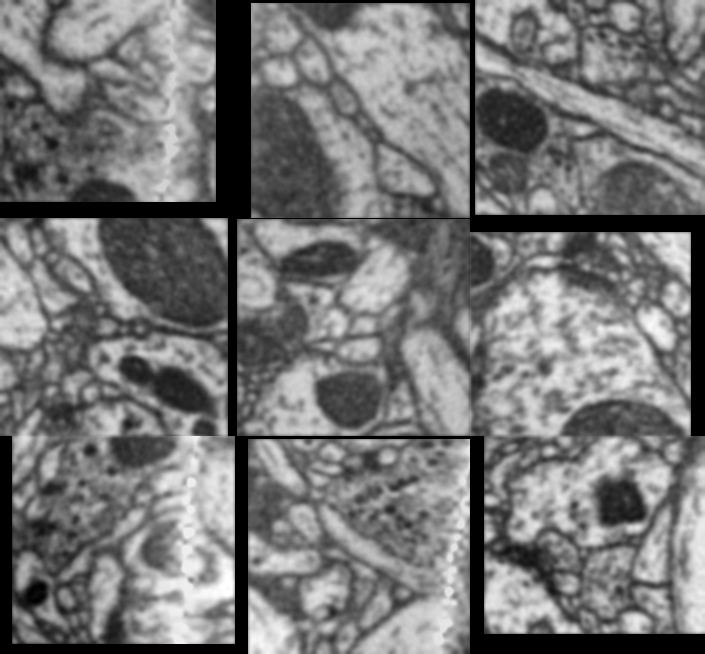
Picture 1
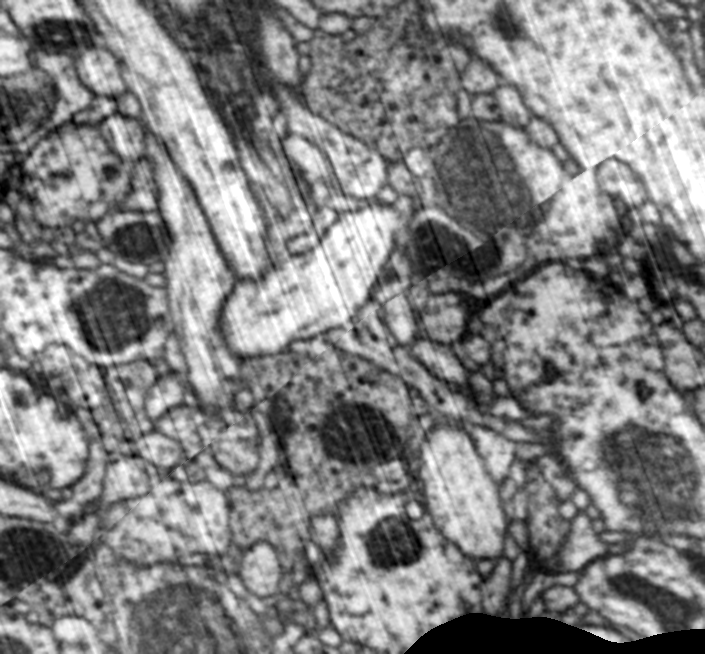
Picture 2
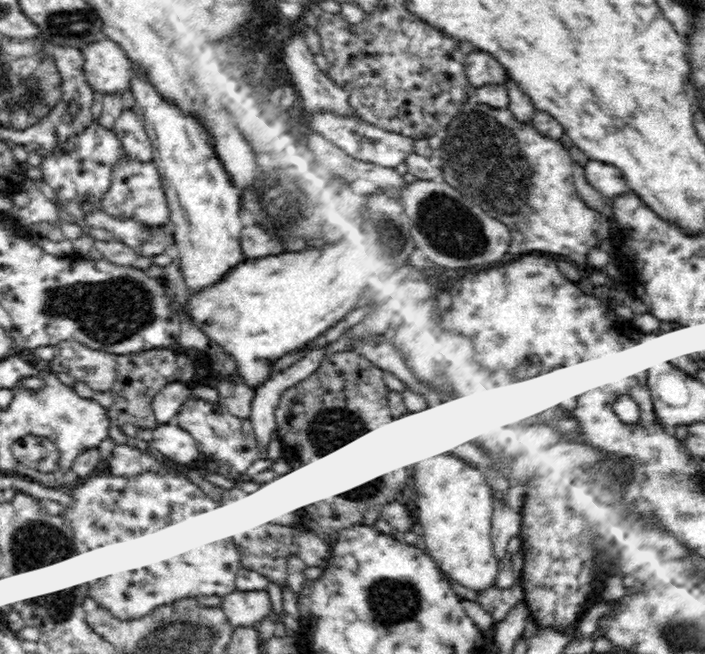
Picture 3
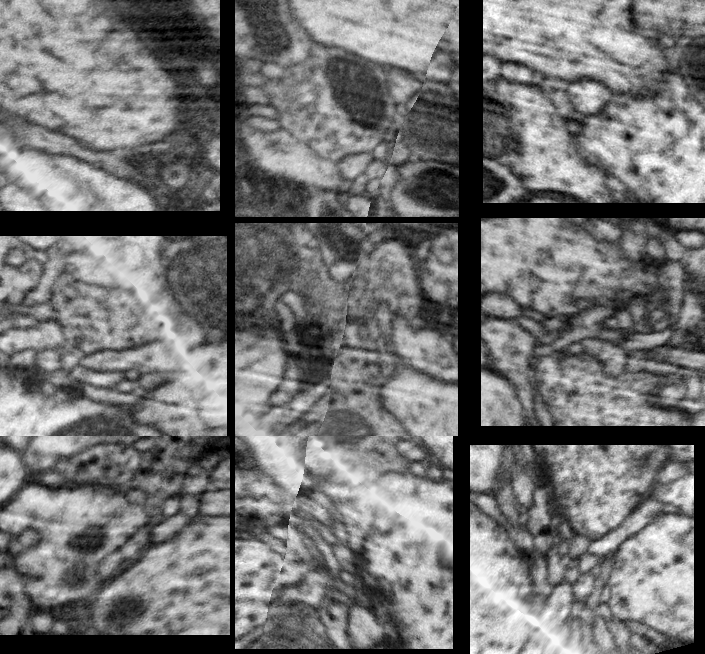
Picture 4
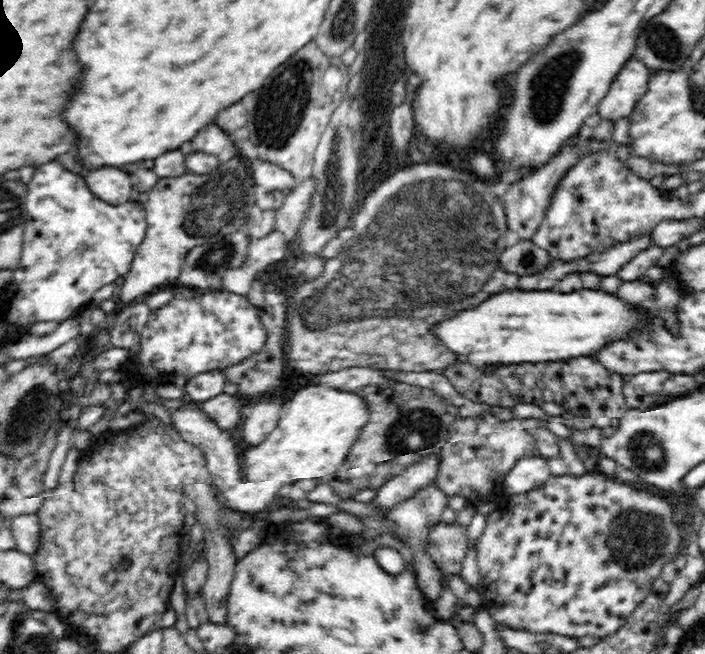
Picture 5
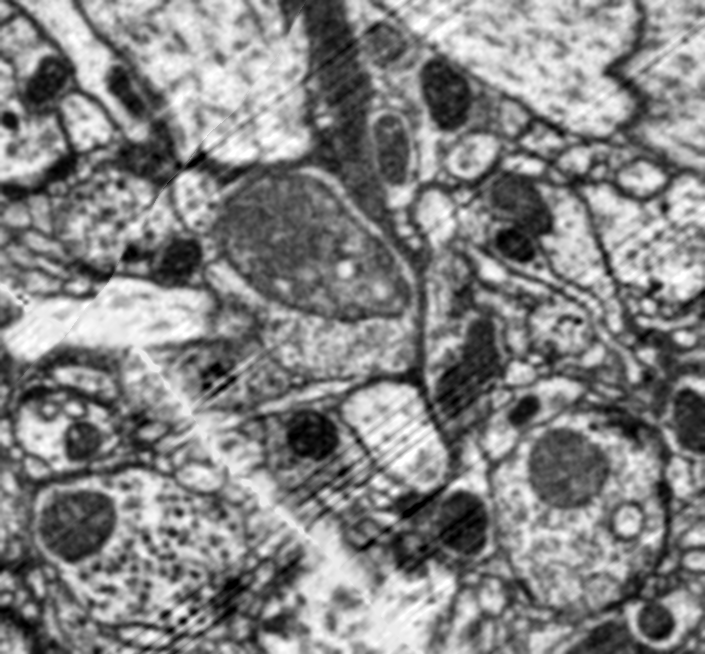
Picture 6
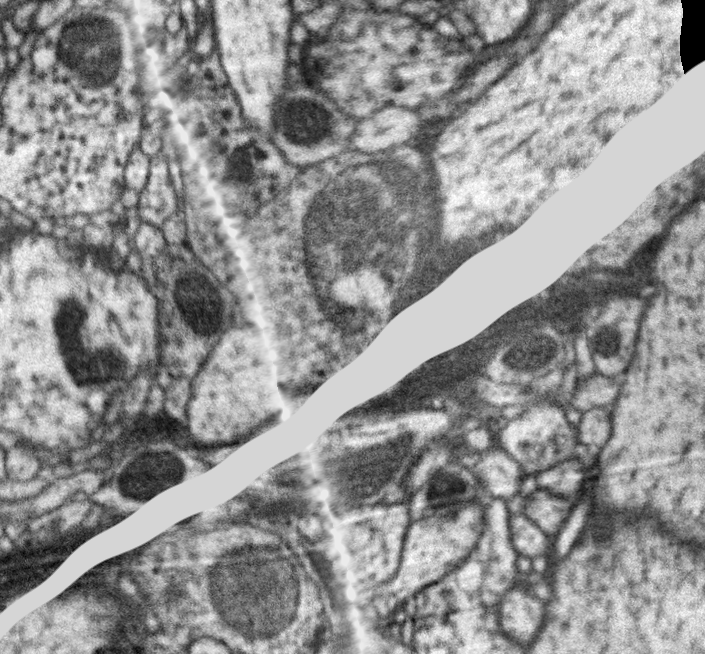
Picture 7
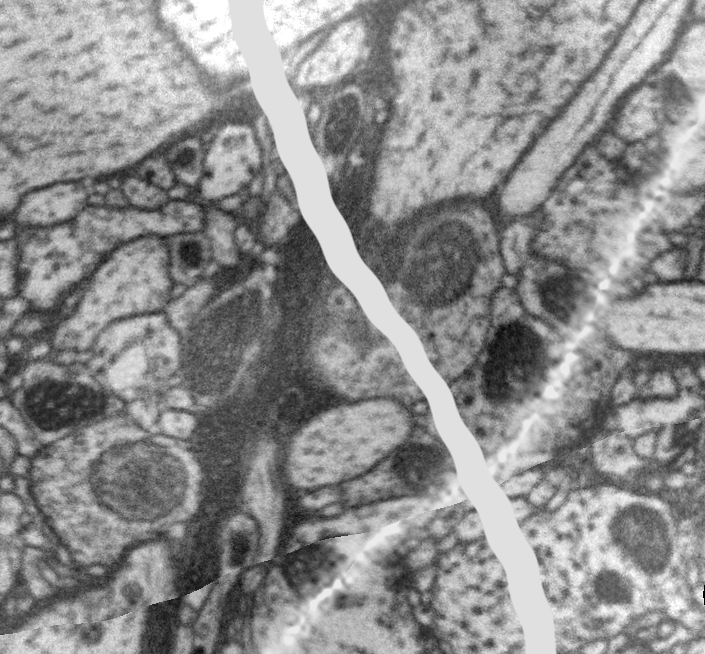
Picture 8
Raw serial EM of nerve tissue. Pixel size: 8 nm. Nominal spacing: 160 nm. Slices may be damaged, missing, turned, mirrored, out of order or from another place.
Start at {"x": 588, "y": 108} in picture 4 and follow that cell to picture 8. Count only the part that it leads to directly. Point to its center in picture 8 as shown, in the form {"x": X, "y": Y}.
{"x": 60, "y": 203}

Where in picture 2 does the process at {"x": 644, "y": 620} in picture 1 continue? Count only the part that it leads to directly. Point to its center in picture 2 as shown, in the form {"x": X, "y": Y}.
{"x": 154, "y": 447}

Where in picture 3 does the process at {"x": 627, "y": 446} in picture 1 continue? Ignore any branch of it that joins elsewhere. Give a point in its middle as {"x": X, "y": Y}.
{"x": 118, "y": 310}

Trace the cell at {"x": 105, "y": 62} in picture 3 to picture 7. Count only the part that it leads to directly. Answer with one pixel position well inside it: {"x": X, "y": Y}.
{"x": 498, "y": 14}

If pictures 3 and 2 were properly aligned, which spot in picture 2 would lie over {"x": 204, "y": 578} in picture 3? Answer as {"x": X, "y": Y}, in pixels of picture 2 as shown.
{"x": 205, "y": 551}

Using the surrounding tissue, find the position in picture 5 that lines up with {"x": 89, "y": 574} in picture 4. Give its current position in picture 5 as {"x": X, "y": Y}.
{"x": 656, "y": 481}

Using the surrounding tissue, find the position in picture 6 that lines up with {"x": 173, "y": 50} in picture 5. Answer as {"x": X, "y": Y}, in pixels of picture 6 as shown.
{"x": 566, "y": 32}

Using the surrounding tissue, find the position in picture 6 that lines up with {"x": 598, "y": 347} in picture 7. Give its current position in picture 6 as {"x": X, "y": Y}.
{"x": 403, "y": 72}

